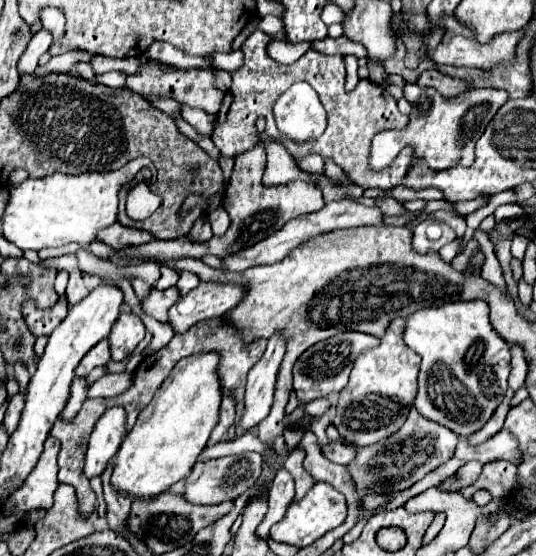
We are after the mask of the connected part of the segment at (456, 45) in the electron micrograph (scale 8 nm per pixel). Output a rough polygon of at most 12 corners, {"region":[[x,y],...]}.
{"region":[[442,16],[436,64],[492,68],[514,58],[520,32],[478,44],[472,30]]}

